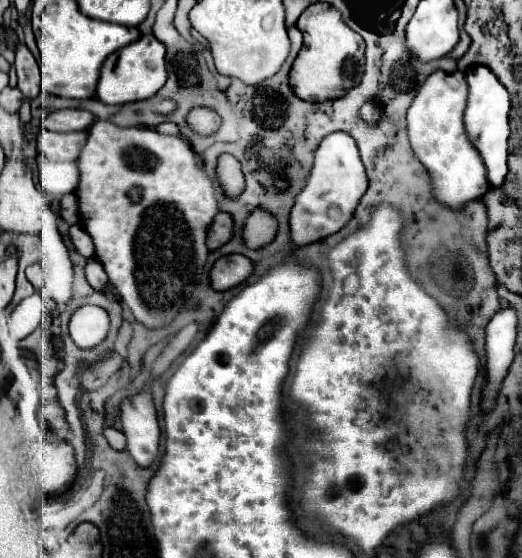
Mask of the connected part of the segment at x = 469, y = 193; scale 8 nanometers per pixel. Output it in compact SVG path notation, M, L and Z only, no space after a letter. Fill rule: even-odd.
M433 72L419 94L415 96L411 108L407 110L409 140L415 156L427 168L431 178L431 194L439 204L449 210L461 210L465 202L481 198L489 190L487 172L479 152L465 136L463 110L467 104L467 82L465 74L455 72Z

